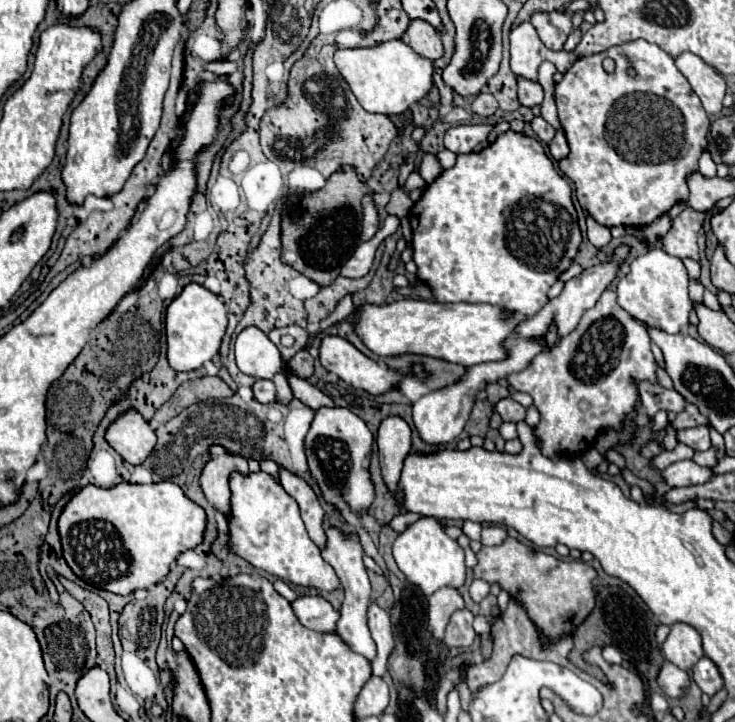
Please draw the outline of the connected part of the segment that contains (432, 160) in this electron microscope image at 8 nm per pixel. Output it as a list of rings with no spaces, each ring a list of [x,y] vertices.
[[[423,154],[421,156],[421,162],[419,162],[419,168],[417,168],[417,172],[419,172],[419,176],[427,182],[427,184],[431,184],[441,172],[443,172],[443,168],[441,168],[441,164],[439,164],[439,158],[437,158],[437,154]]]

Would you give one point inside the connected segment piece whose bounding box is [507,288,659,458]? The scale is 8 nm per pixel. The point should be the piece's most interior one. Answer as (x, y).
(602, 362)

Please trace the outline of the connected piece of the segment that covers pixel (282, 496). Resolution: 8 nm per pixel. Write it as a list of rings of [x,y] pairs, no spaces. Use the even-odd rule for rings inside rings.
[[[257,472],[249,476],[233,474],[231,478],[231,548],[235,554],[251,562],[255,568],[265,570],[297,586],[319,588],[333,592],[341,586],[335,570],[323,560],[321,550],[309,538],[305,524],[299,516],[299,506],[285,494],[283,486],[275,482],[269,474]]]

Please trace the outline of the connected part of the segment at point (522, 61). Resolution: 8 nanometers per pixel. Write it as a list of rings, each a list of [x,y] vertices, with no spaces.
[[[523,22],[511,30],[511,70],[515,76],[537,82],[537,68],[541,62],[552,62],[564,74],[577,59],[573,52],[549,50],[537,38],[537,30],[533,30],[531,22]]]

